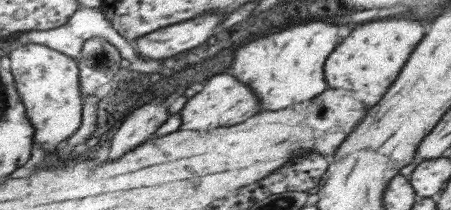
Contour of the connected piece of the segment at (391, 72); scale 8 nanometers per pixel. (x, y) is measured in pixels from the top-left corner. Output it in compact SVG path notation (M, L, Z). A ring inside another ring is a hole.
M391 18L357 26L325 60L323 76L329 88L345 88L359 106L373 106L399 74L415 44L423 38L423 28L415 20Z

